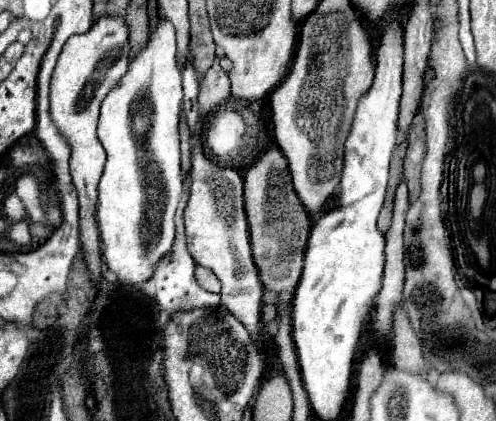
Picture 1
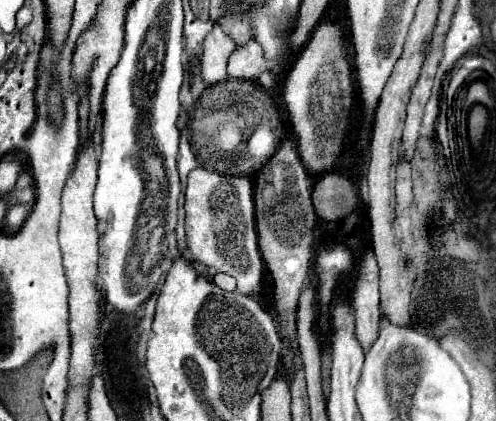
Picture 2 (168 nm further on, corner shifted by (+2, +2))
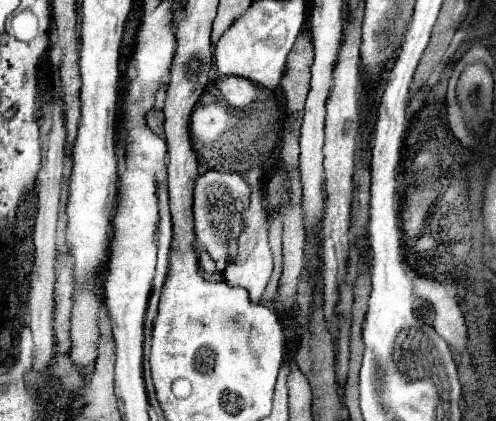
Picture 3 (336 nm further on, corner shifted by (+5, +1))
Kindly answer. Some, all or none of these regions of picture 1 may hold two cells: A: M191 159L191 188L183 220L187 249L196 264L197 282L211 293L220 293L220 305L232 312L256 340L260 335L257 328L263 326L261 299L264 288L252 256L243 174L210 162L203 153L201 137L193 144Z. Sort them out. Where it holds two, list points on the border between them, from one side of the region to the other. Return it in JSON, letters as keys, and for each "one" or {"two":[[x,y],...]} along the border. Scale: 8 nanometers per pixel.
{"A":{"two":[[196,265],[207,267],[214,273],[221,283],[220,292]]}}

